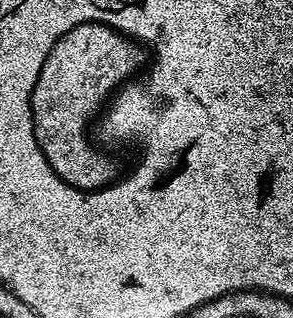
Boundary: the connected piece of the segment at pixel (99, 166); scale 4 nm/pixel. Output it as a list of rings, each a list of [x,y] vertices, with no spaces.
[[[100,21],[81,23],[57,39],[41,67],[41,75],[37,75],[31,114],[37,143],[49,167],[62,181],[75,189],[90,191],[104,189],[116,180],[114,163],[87,138],[87,124],[100,116],[112,94],[132,80],[144,65],[144,46]]]

